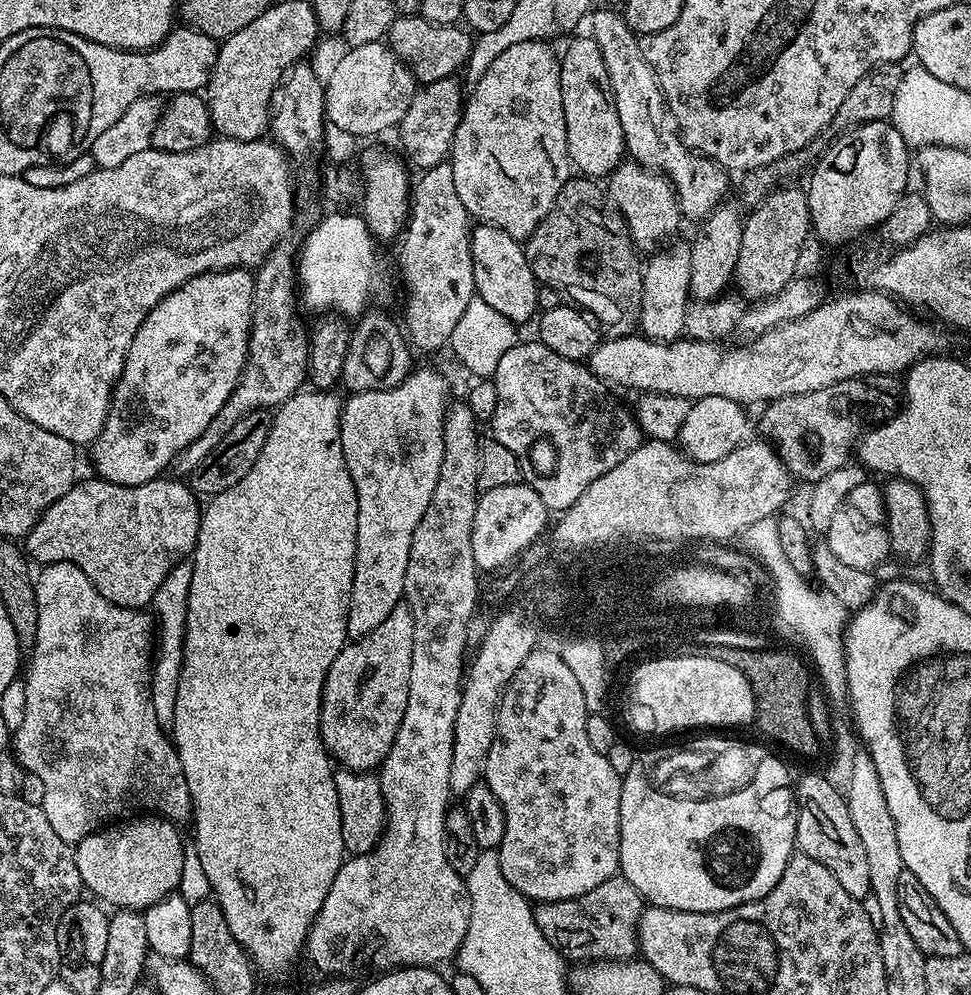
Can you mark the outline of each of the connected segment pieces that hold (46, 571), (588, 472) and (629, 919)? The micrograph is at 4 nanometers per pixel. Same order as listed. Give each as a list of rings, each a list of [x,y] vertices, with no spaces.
[[[54,562],[53,564],[45,564],[39,569],[40,573],[36,572],[34,576],[36,602],[37,602],[37,634],[36,641],[33,644],[32,651],[26,660],[26,671],[22,676],[22,684],[24,680],[24,721],[20,725],[15,725],[14,728],[14,748],[16,744],[16,750],[14,750],[14,757],[24,769],[25,773],[34,775],[40,779],[40,784],[44,787],[44,793],[38,797],[38,803],[41,808],[44,809],[47,821],[50,822],[50,826],[54,828],[54,834],[58,834],[58,838],[62,838],[65,842],[75,846],[79,840],[86,838],[91,832],[99,832],[101,828],[105,827],[109,822],[115,821],[117,818],[123,817],[125,814],[159,814],[166,820],[173,822],[185,822],[192,819],[192,799],[190,798],[190,790],[186,786],[186,774],[182,774],[182,762],[178,758],[176,753],[176,746],[172,743],[169,733],[160,725],[158,717],[154,715],[154,702],[152,701],[152,673],[150,671],[150,661],[154,656],[154,620],[147,611],[139,608],[123,608],[118,606],[114,602],[110,602],[106,598],[102,598],[102,594],[98,594],[96,587],[90,582],[90,578],[86,578],[86,574],[82,574],[82,570],[78,570],[76,564],[70,562]]]
[[[532,338],[529,344],[517,342],[513,348],[506,350],[502,362],[498,362],[498,370],[496,371],[494,381],[497,390],[497,405],[490,421],[490,427],[492,427],[491,435],[502,446],[506,446],[506,450],[510,450],[514,454],[514,458],[518,458],[523,483],[529,484],[534,490],[534,494],[538,494],[538,498],[542,498],[542,502],[553,513],[560,514],[572,508],[574,502],[578,502],[578,498],[582,498],[582,494],[595,480],[602,478],[602,474],[614,470],[614,466],[618,466],[618,462],[622,462],[622,458],[626,458],[642,442],[642,433],[633,409],[631,407],[623,408],[608,393],[610,391],[609,385],[595,376],[587,363],[571,360],[570,358],[562,358],[562,354],[554,354],[554,350],[550,350],[546,345],[540,343],[539,339]]]
[[[617,874],[578,898],[553,904],[537,903],[534,909],[538,929],[565,961],[604,962],[631,960],[637,955],[636,927],[645,907],[646,901],[640,892],[623,875]]]

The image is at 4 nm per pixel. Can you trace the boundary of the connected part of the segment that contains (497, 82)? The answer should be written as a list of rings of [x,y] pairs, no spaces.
[[[543,39],[531,40],[530,42],[518,42],[518,46],[510,46],[510,50],[502,50],[494,62],[490,62],[490,70],[482,74],[480,80],[471,85],[464,102],[464,111],[460,114],[458,130],[454,130],[452,139],[452,151],[450,153],[450,163],[454,170],[454,186],[458,189],[458,199],[462,201],[462,206],[466,206],[469,217],[473,221],[489,224],[498,230],[506,230],[515,240],[527,241],[536,227],[550,214],[562,186],[570,179],[570,161],[568,158],[568,147],[566,146],[566,114],[562,110],[562,82],[560,81],[560,56],[551,48],[544,44]]]

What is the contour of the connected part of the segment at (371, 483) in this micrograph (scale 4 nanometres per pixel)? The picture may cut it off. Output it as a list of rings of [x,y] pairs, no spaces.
[[[420,368],[408,373],[398,386],[386,390],[370,390],[369,392],[353,392],[343,401],[340,409],[340,441],[342,454],[346,458],[346,470],[350,470],[350,478],[358,494],[358,542],[356,543],[356,561],[354,562],[354,586],[350,594],[350,610],[348,611],[348,634],[352,640],[361,640],[370,630],[378,630],[382,622],[404,599],[404,583],[406,582],[406,566],[410,558],[410,542],[414,538],[414,530],[418,530],[418,522],[422,522],[422,514],[426,514],[426,506],[430,506],[430,498],[434,498],[434,486],[438,486],[438,474],[444,461],[444,417],[448,415],[448,380],[436,368]]]

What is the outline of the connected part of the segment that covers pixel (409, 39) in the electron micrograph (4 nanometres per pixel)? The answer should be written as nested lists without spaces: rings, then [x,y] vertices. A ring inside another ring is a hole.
[[[417,14],[415,16],[397,15],[388,31],[386,43],[395,56],[408,65],[408,69],[412,71],[417,81],[425,85],[438,82],[447,76],[456,76],[459,68],[461,71],[467,65],[474,40],[463,27],[431,24]]]

